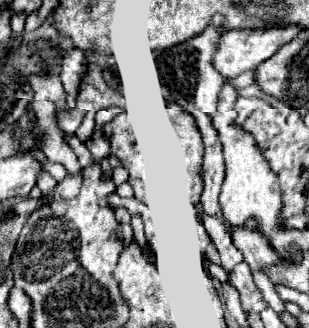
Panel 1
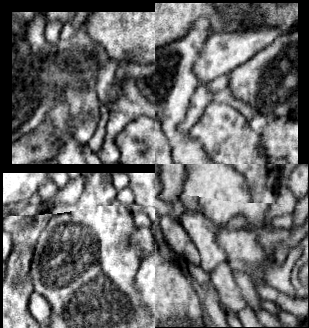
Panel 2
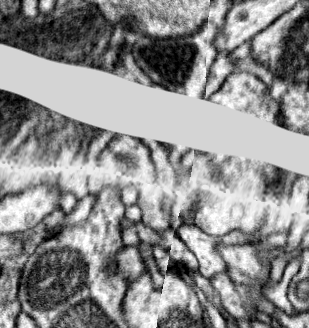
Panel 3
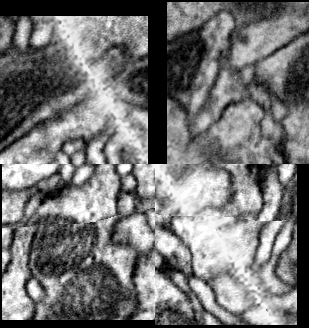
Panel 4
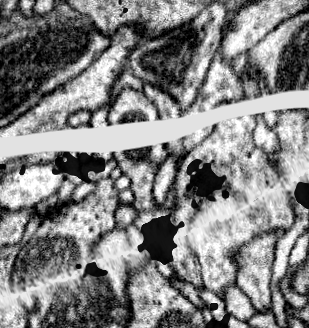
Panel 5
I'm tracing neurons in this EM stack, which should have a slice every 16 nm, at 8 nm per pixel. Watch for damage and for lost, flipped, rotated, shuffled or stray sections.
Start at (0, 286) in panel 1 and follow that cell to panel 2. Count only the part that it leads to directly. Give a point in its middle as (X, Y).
(16, 327)

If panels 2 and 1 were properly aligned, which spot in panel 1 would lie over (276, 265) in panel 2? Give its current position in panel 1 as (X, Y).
(294, 266)

